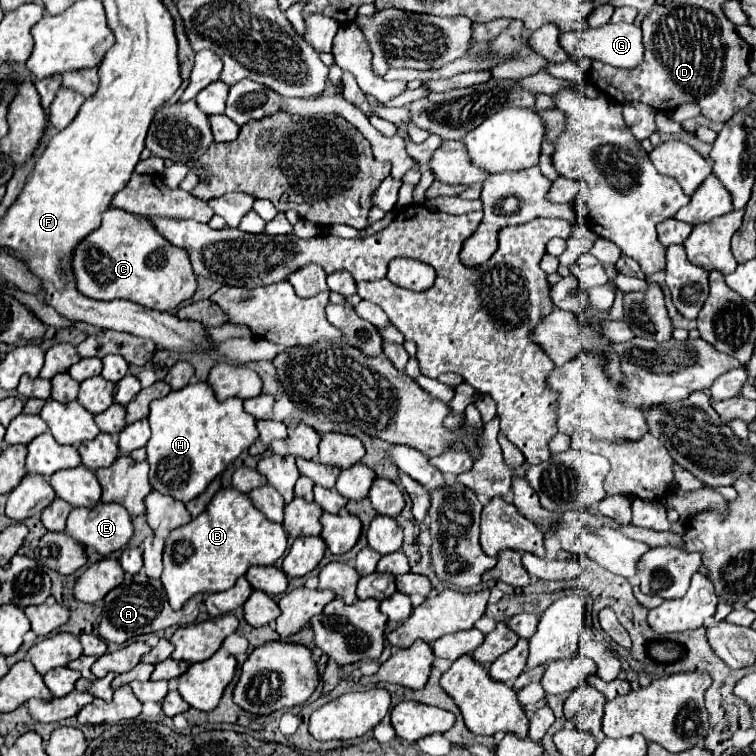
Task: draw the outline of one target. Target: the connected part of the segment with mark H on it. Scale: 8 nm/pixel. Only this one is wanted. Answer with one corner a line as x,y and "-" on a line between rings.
194,382
194,384
184,386
182,390
170,392
162,400
152,400
148,420
150,420
150,428
152,428
152,436
146,444
146,450
148,450
146,460
150,464
150,484
156,492
168,494
168,496
180,500
182,504
188,504
190,500
200,496
206,490
206,486
220,472
224,472
226,466
232,464
258,438
256,418
250,416
248,412
244,412
242,400
228,398
224,402
218,402
212,388
206,382

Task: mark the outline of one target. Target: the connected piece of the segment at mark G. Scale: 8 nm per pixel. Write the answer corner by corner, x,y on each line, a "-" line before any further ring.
606,24
600,28
586,28
586,30
570,30
560,34
560,46
572,56
572,58
588,58
588,60
600,60
610,66
620,68
634,68
640,66
644,60
644,44
642,44
642,30
636,24

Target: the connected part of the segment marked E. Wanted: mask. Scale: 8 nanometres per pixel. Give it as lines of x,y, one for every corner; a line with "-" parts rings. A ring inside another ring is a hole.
98,502
92,508
72,508
68,522
66,522
66,532
80,544
92,546
98,554
106,556
114,550
120,550
132,536
132,520
130,514
124,510
120,504
104,504

